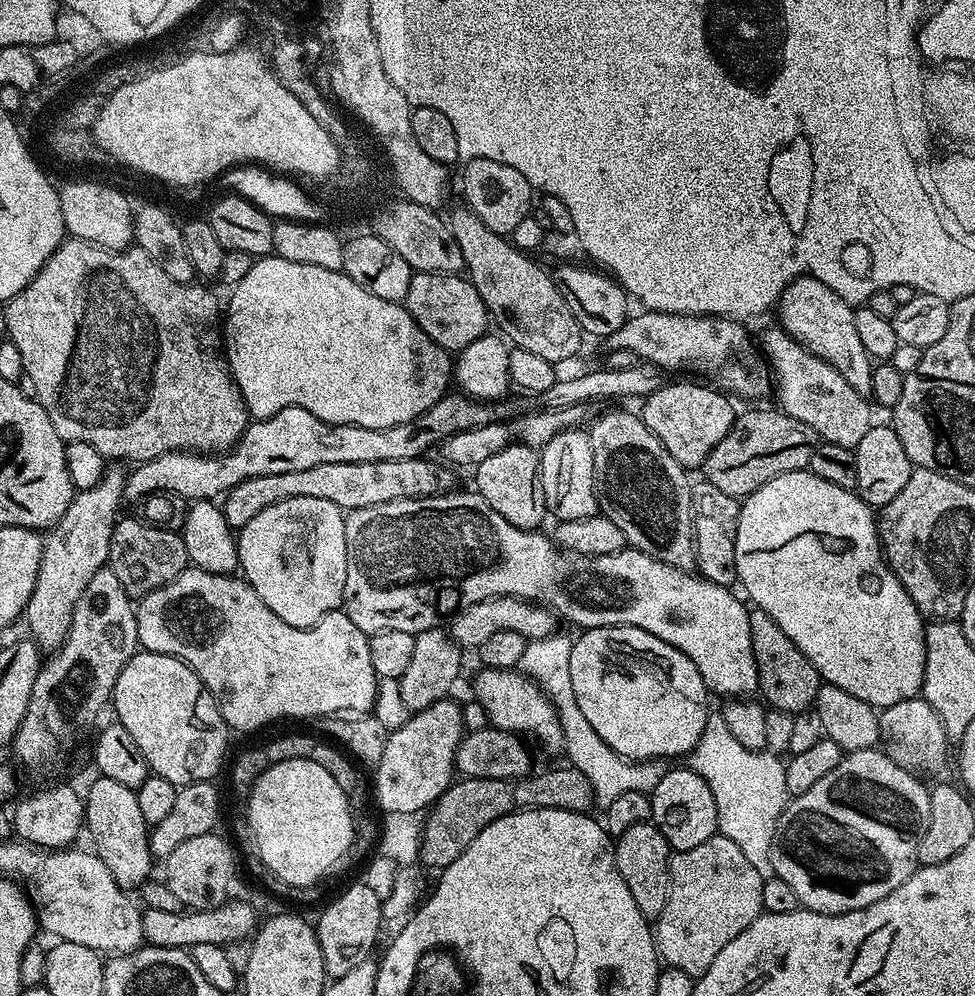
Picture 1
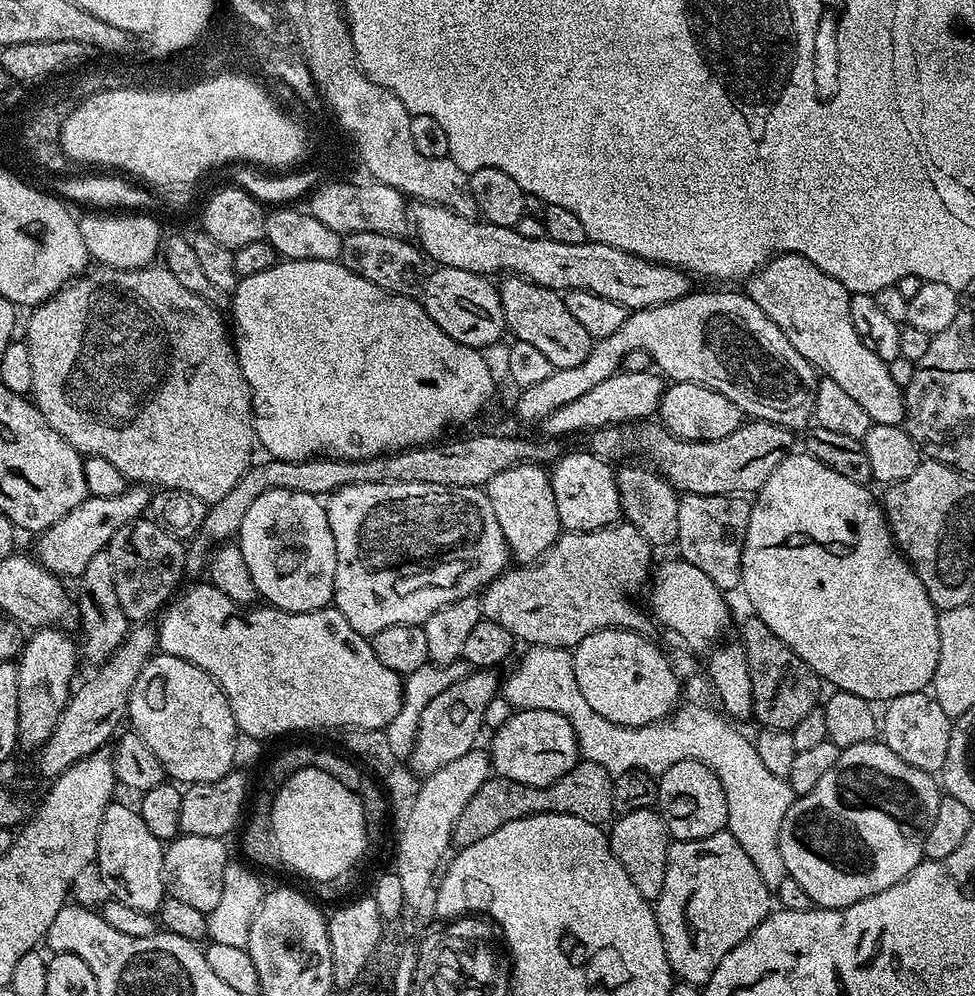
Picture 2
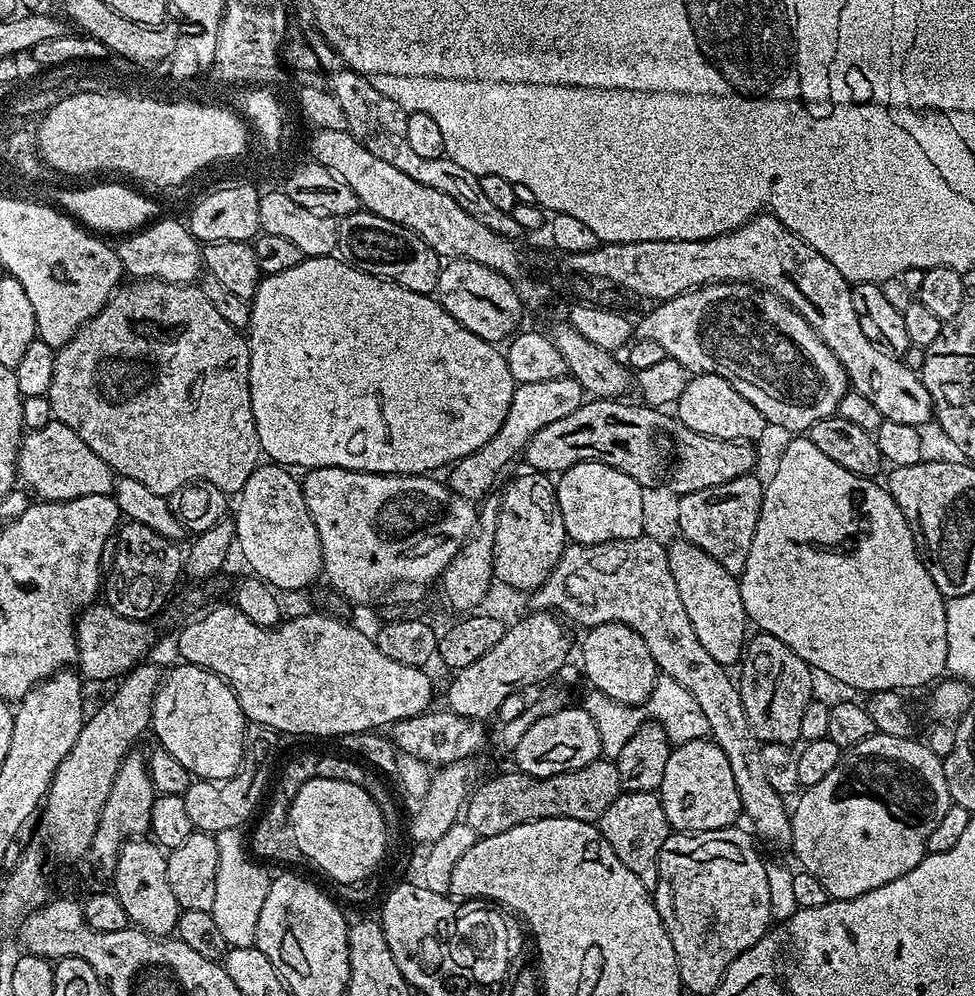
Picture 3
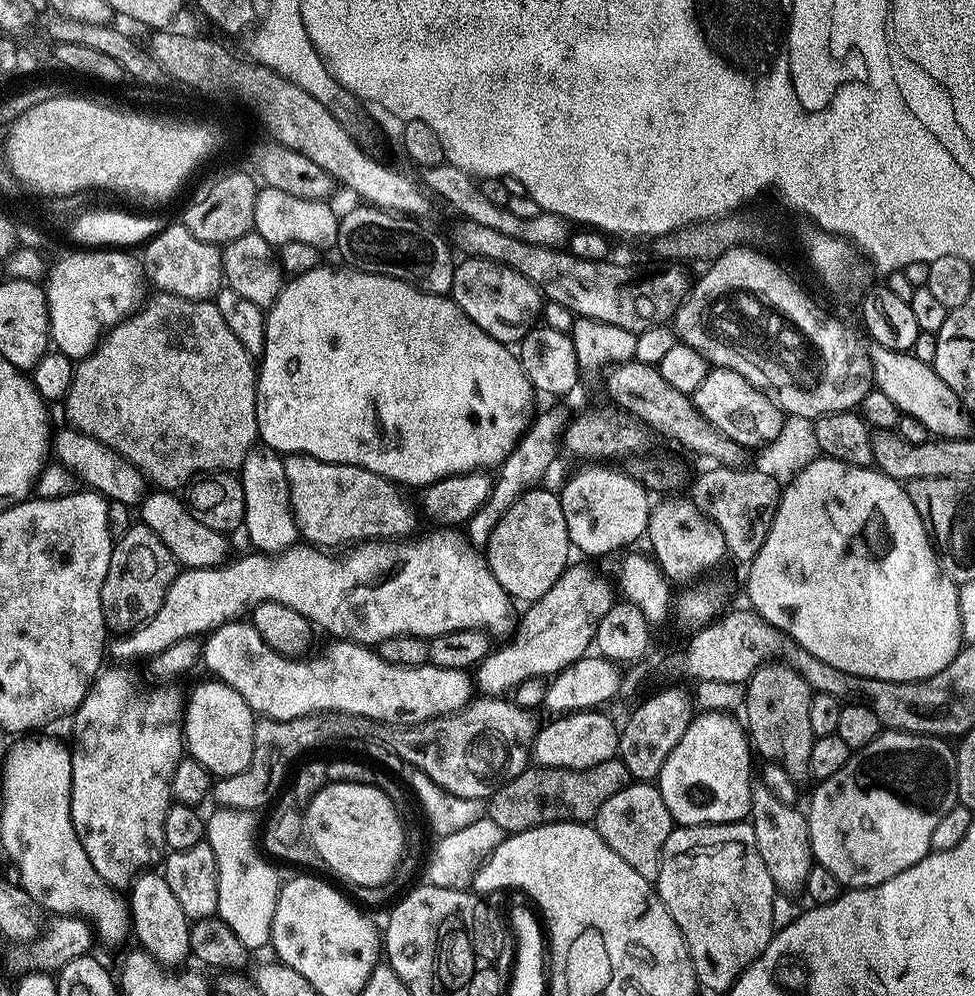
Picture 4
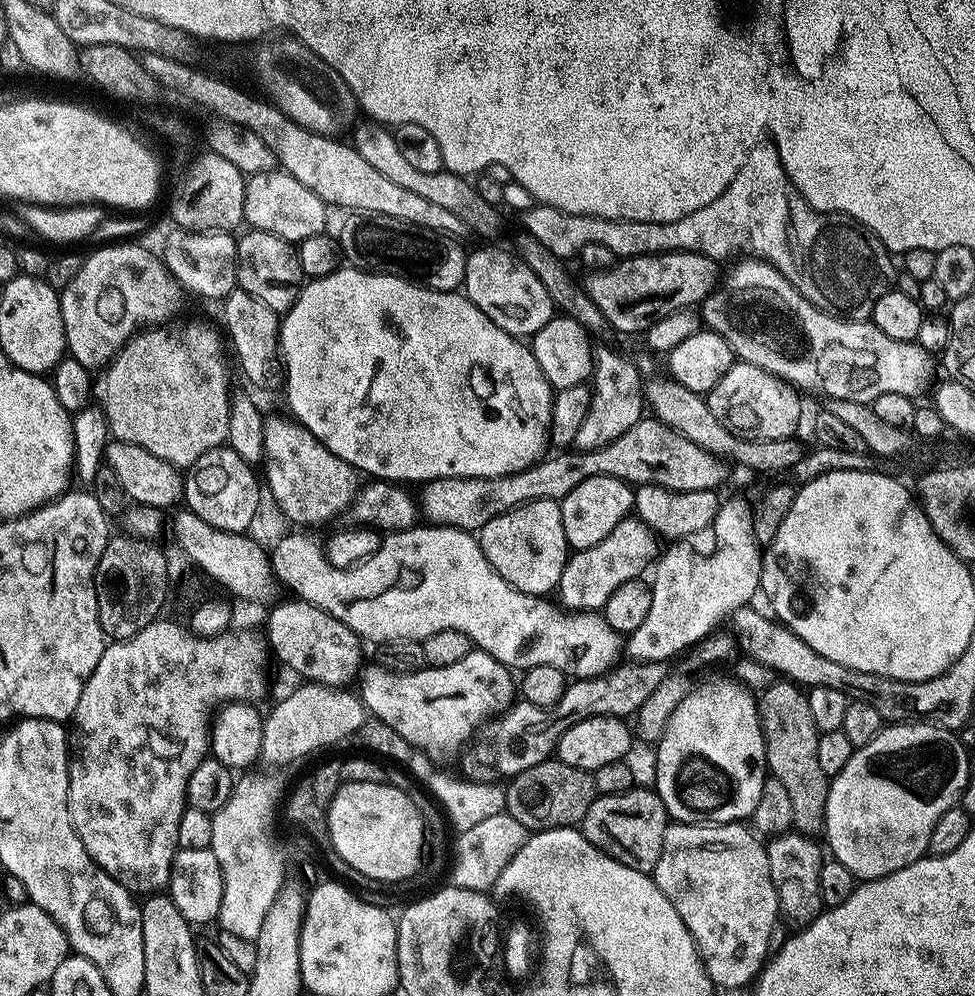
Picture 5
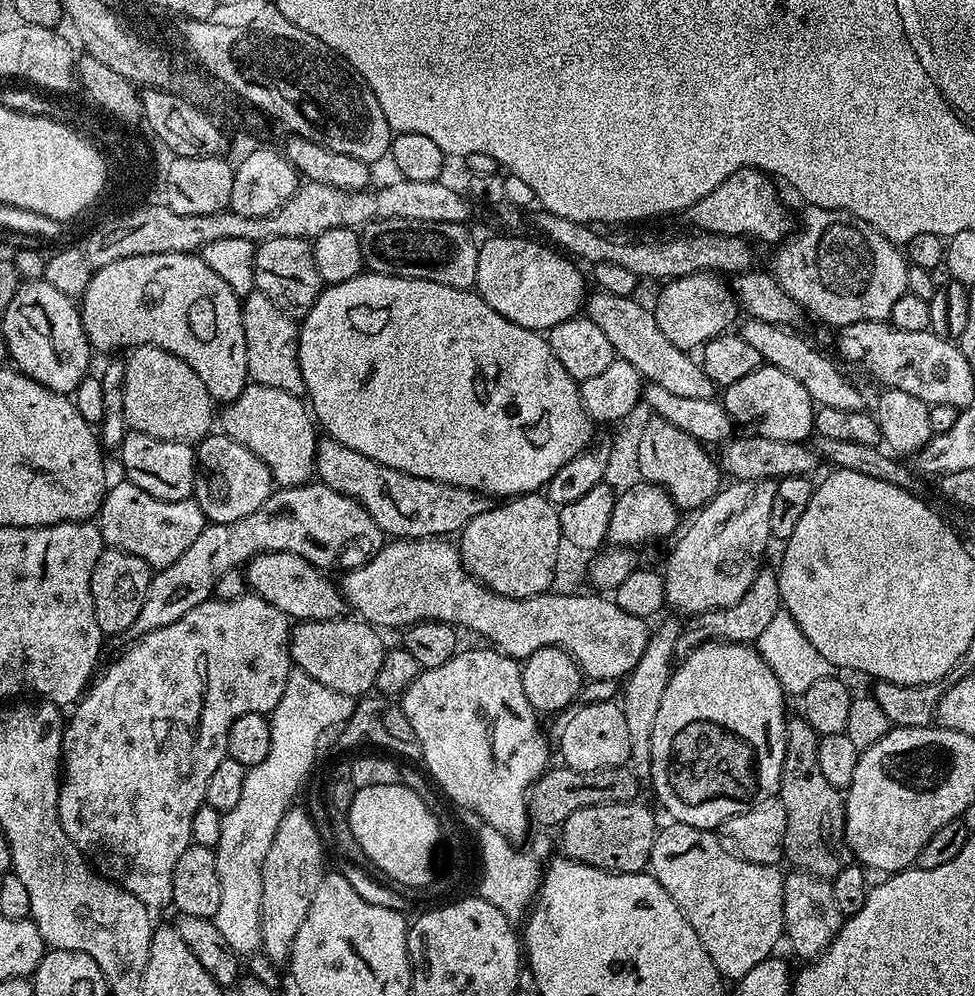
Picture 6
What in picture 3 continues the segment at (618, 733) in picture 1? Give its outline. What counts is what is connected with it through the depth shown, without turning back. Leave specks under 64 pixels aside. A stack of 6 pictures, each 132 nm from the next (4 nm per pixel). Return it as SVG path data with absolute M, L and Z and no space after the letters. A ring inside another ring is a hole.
M599 624L583 635L584 645L580 648L580 660L584 663L582 676L592 683L591 687L620 704L643 705L658 675L654 658L650 658L650 650L646 650L646 642L625 624Z

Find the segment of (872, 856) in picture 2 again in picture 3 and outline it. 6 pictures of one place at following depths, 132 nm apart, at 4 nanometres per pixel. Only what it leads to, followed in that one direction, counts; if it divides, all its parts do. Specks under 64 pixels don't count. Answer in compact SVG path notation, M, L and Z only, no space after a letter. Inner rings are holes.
M885 732L866 738L866 742L858 742L858 746L847 749L841 755L838 766L834 766L834 770L830 770L830 774L826 774L826 778L822 778L822 782L818 782L818 786L810 786L799 793L798 799L795 801L795 803L797 802L796 808L794 804L790 812L792 818L790 852L791 855L796 855L796 860L800 863L797 865L803 871L814 874L814 878L818 878L818 882L822 882L822 886L826 886L831 899L858 898L870 890L878 890L878 886L886 886L886 882L894 882L894 878L902 878L902 874L914 870L914 866L918 866L918 862L922 862L928 852L928 839L934 831L934 826L938 826L938 822L945 816L946 810L950 810L952 799L950 790L946 786L946 770L941 753L938 754L934 749L927 748L926 745L919 744L918 741L912 739L908 736L891 736Z

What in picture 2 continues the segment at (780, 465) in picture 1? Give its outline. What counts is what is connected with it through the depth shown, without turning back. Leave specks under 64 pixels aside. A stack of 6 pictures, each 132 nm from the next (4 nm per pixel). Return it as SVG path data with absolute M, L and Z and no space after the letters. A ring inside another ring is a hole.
M749 419L747 422L741 423L740 428L734 430L734 434L726 434L726 438L680 440L676 436L671 436L664 429L663 424L659 422L644 422L639 426L611 426L609 428L595 429L587 437L589 439L587 447L595 452L596 455L605 458L613 458L612 456L628 458L631 457L628 456L631 452L641 452L645 456L643 459L651 467L655 468L665 480L669 480L677 493L690 496L713 496L714 494L730 496L733 494L755 494L759 492L760 487L770 478L770 474L774 474L774 470L778 465L793 451L792 436L794 436L794 432L791 428L784 428L770 421Z

